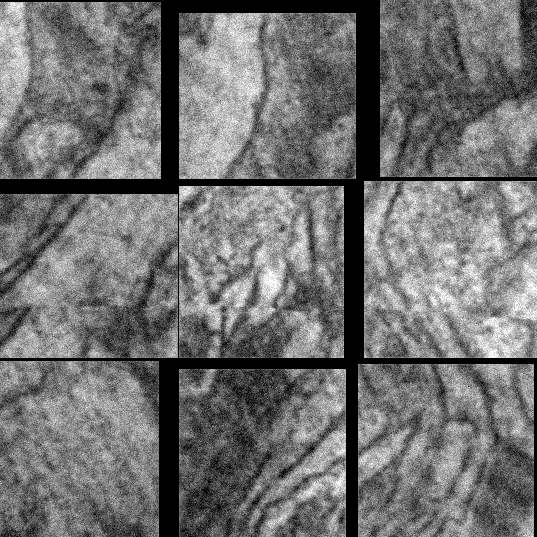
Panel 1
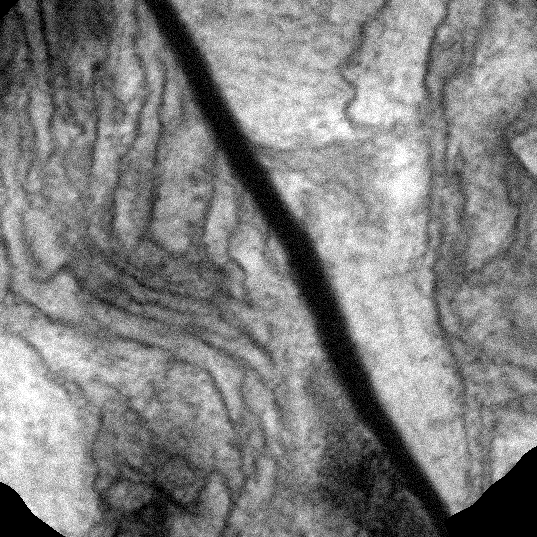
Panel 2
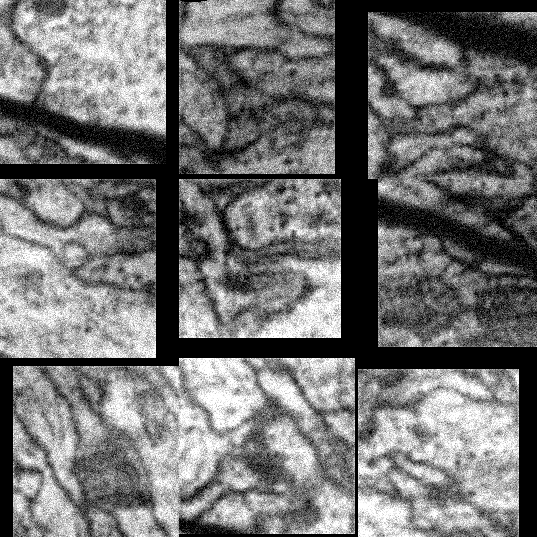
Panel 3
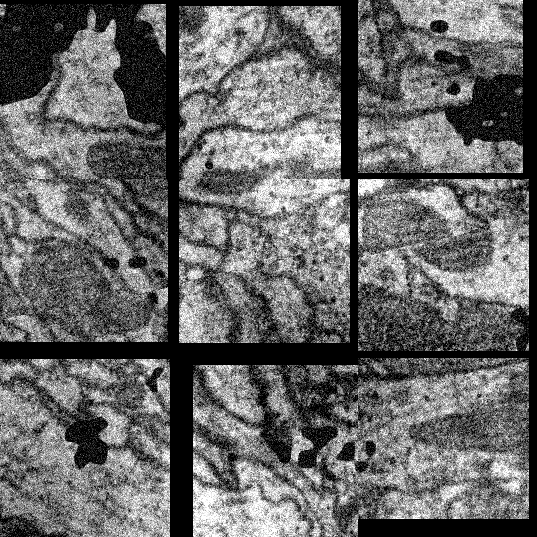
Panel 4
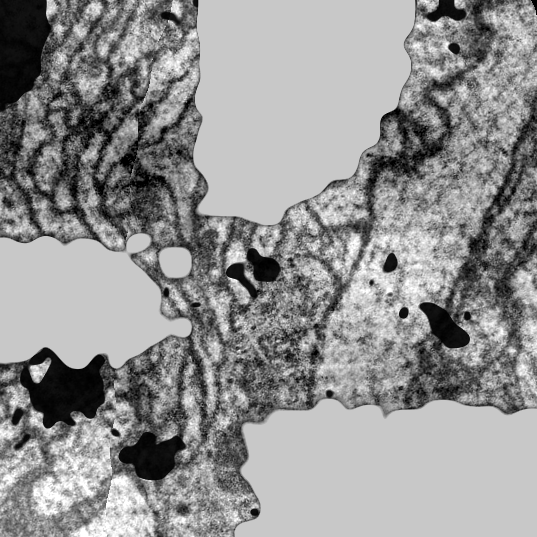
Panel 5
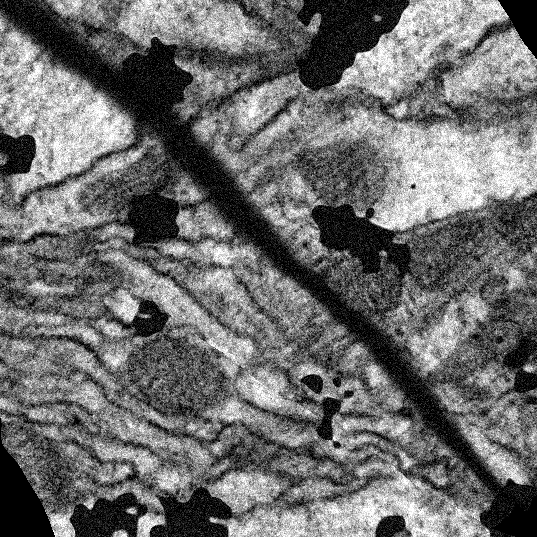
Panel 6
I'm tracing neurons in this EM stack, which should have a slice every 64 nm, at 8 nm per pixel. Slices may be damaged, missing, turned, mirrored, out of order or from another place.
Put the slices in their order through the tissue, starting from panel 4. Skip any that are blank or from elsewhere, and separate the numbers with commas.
4, 6, 3, 2, 1, 5

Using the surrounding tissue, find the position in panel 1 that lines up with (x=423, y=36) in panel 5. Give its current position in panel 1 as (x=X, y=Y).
(x=59, y=440)

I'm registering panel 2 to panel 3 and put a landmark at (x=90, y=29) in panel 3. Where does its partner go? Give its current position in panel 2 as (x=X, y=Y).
(x=282, y=15)

